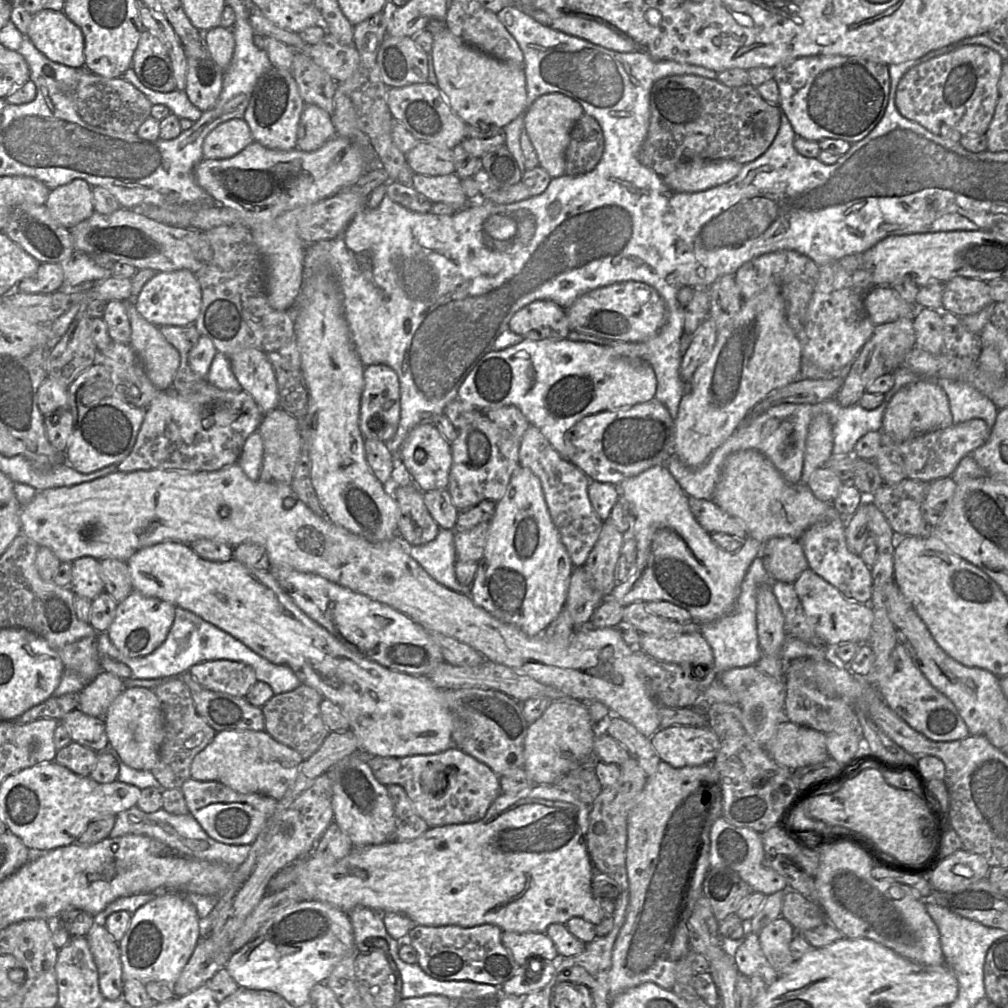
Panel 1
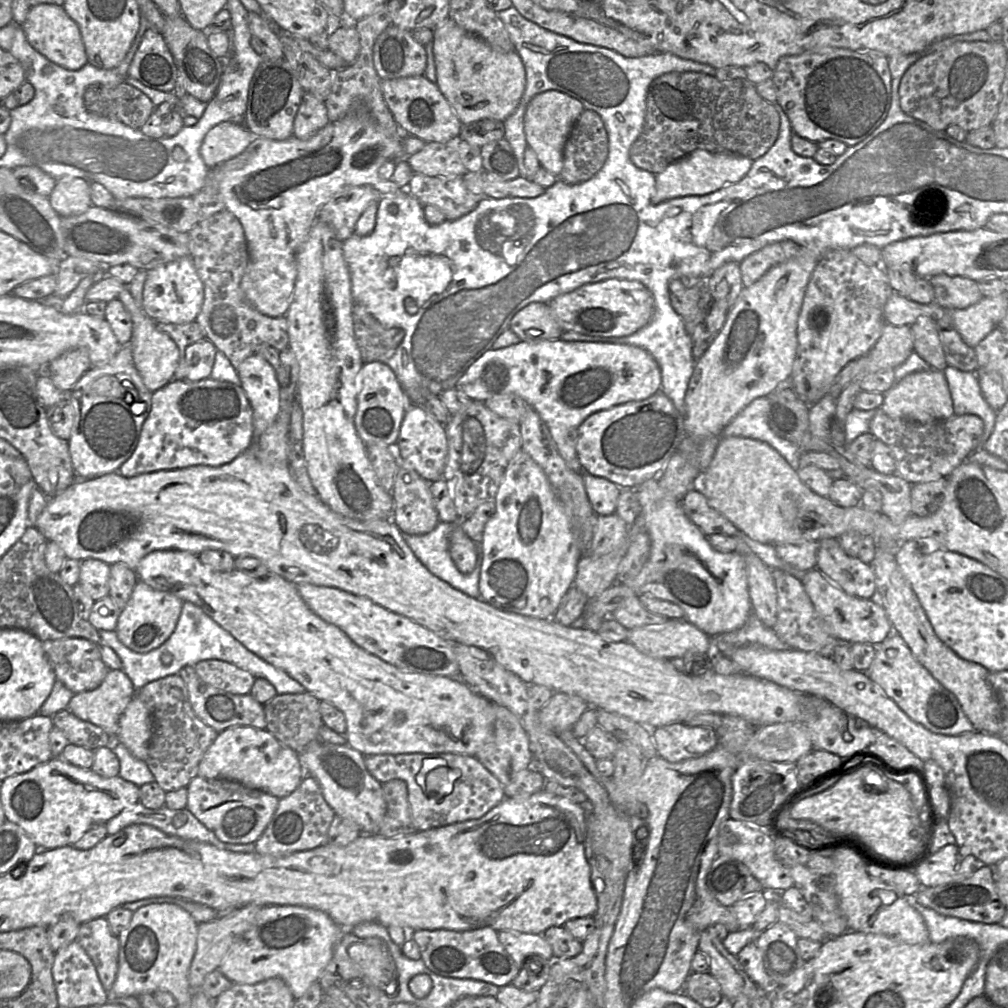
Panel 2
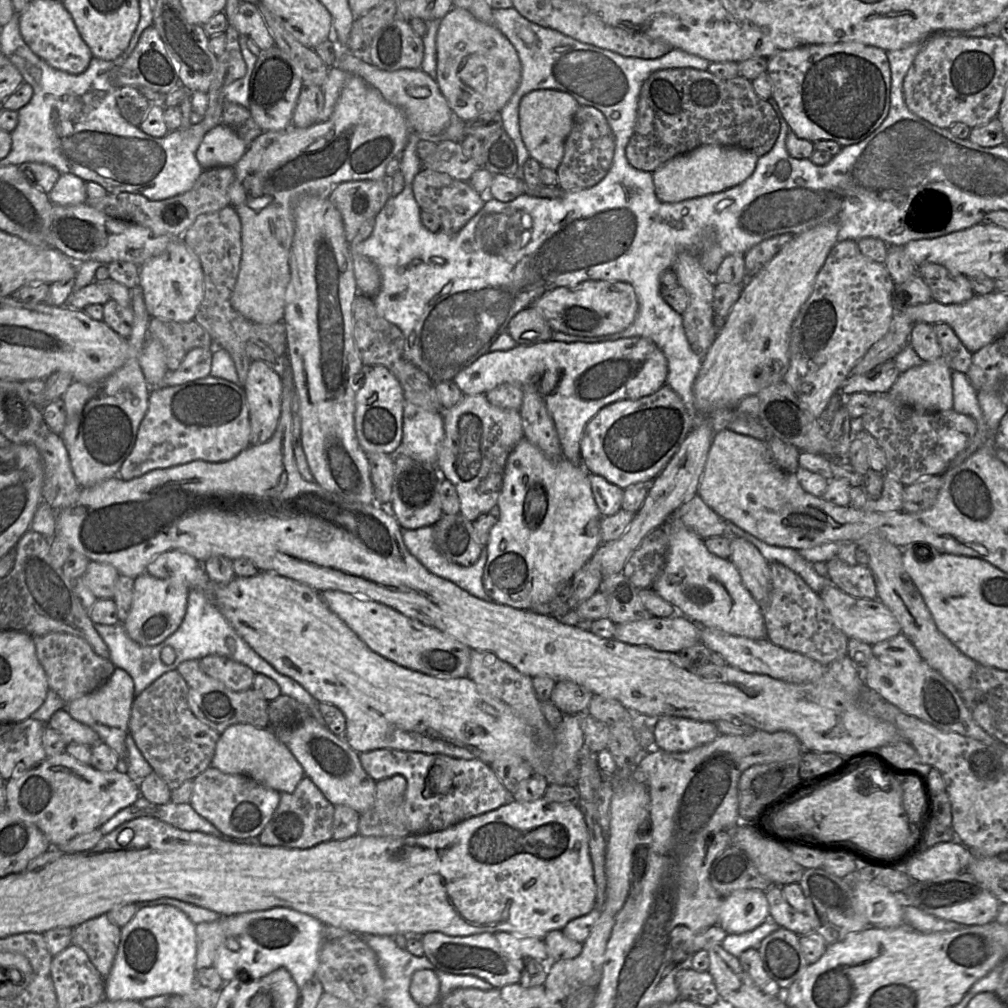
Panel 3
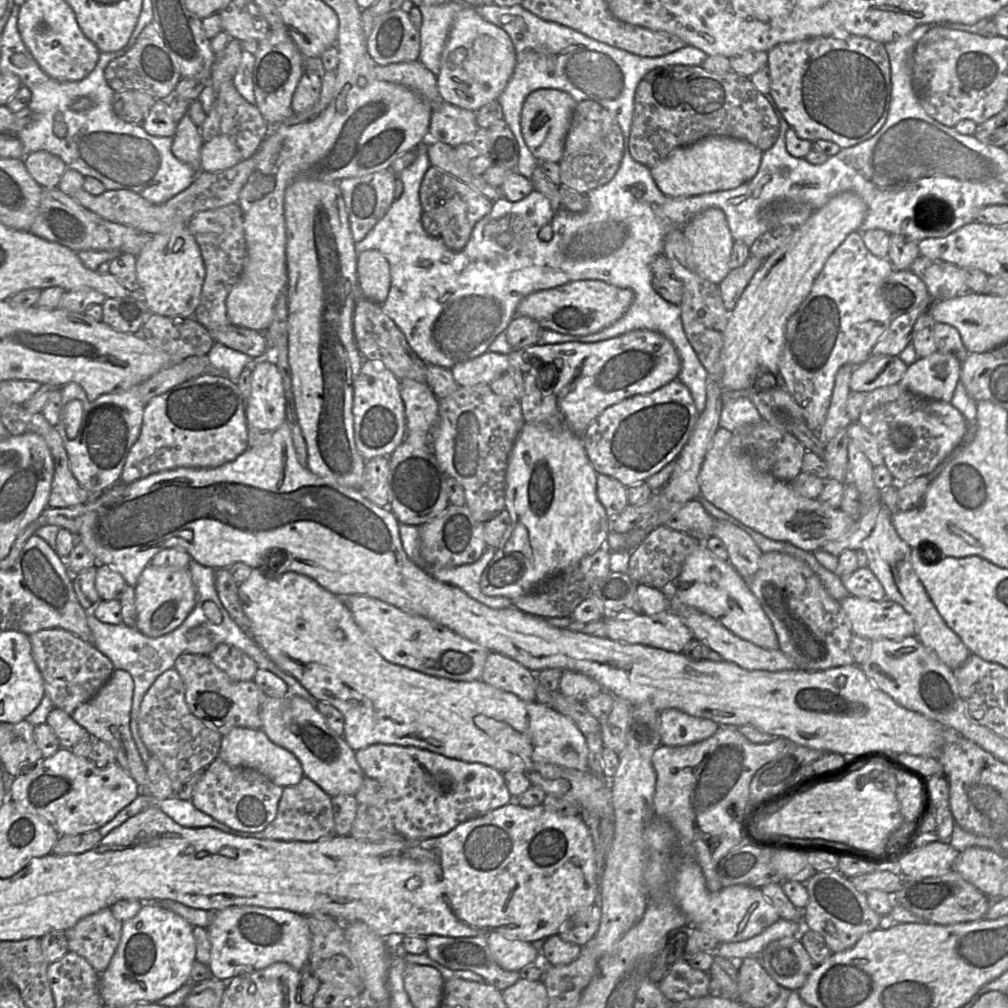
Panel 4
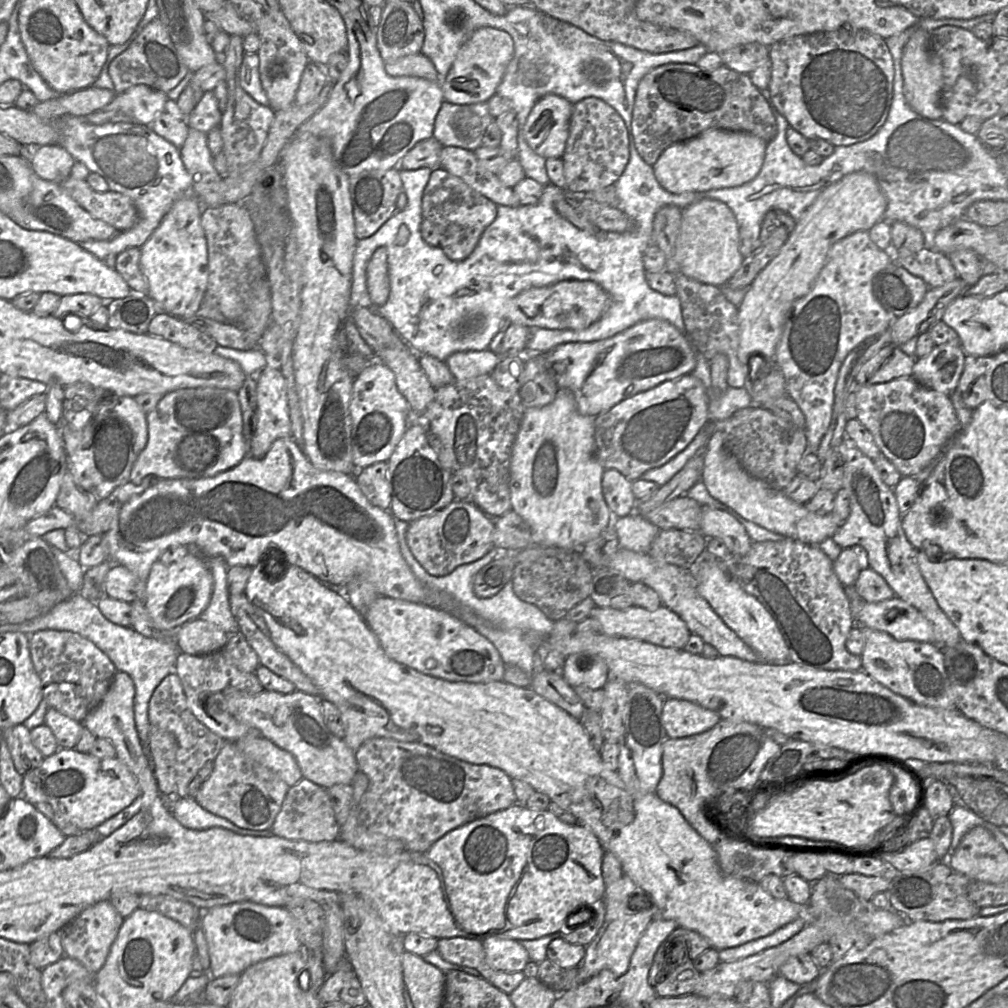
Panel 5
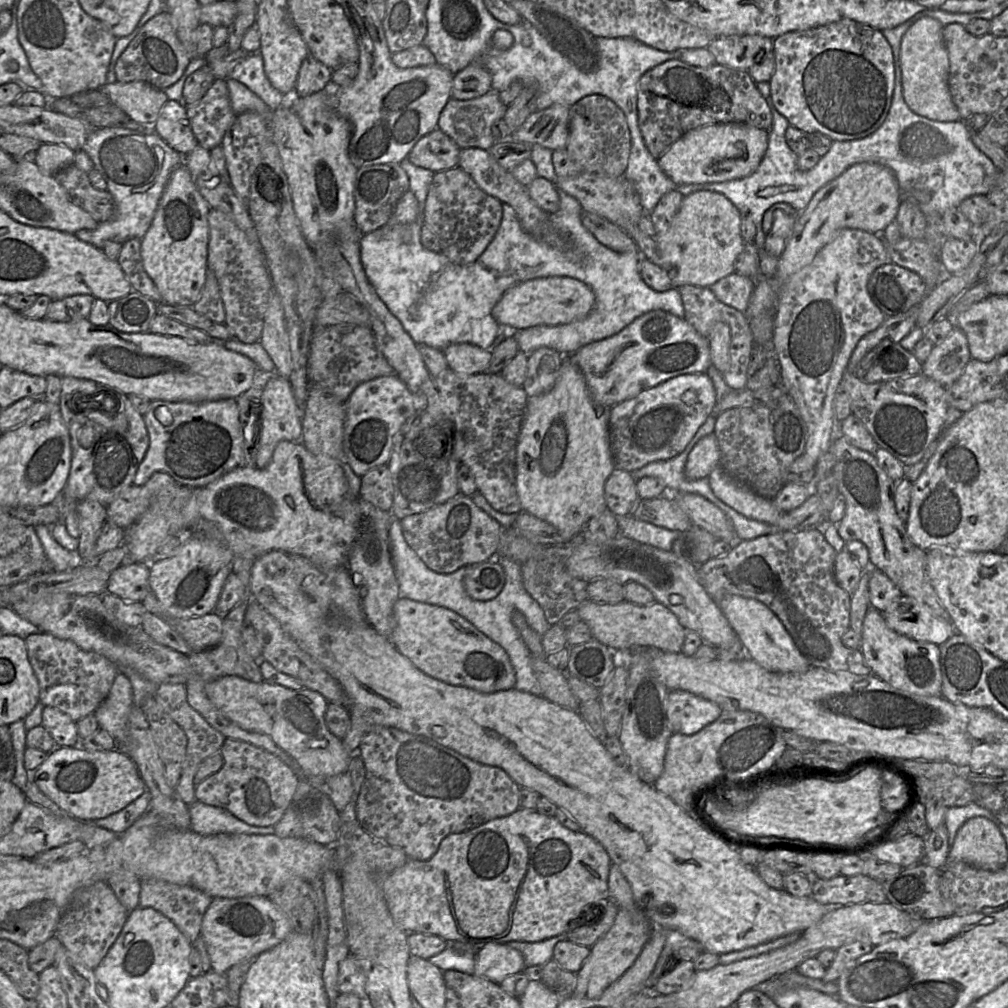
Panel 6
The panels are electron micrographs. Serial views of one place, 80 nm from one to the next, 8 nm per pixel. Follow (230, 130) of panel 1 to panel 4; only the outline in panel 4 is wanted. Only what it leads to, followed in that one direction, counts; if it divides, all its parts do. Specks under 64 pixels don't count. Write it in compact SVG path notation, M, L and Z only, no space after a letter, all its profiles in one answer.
M220 133L201 147L201 170L218 172L242 161L239 149L226 135Z

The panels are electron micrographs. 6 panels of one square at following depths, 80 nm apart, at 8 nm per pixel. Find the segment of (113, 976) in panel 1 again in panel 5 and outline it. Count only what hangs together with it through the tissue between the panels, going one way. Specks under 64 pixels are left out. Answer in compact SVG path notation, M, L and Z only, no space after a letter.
M102 900L86 908L58 931L65 956L77 960L91 973L97 973L105 964L124 919L117 912L111 900Z

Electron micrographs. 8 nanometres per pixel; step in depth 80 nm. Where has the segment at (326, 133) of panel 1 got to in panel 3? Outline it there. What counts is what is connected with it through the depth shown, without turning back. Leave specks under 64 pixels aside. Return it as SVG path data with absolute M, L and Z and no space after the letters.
M303 84L292 116L292 124L298 128L306 128L318 122L324 107L322 86Z

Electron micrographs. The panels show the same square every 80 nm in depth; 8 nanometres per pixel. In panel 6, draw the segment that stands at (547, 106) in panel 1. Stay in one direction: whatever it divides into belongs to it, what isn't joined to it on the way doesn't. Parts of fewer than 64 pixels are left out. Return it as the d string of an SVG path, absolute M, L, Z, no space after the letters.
M553 104L535 111L524 123L505 138L505 142L525 142L551 149L566 148L569 138L569 108L563 104Z

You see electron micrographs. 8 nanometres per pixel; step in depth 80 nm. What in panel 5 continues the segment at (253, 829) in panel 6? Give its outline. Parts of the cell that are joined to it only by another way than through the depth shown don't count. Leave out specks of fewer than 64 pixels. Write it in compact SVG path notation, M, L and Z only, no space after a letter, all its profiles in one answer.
M194 797L167 798L167 806L171 814L184 826L194 830L203 830L212 827L220 827L240 835L263 837L271 834L270 829L249 830L236 826L229 820L217 816L201 807Z

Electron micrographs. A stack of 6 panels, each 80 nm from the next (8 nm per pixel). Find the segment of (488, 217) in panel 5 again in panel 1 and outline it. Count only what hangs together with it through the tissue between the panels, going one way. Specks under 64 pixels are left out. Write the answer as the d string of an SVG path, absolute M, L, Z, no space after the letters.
M414 173L410 185L427 197L432 203L442 202L455 208L464 209L470 200L461 187L461 179L456 174L428 176Z

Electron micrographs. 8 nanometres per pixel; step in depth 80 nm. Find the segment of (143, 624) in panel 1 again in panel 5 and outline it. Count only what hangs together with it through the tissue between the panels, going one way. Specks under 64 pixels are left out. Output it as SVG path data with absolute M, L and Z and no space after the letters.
M196 551L182 559L163 564L155 562L145 584L144 606L155 627L162 631L176 631L184 623L198 618L208 606L213 588L213 577L205 558Z

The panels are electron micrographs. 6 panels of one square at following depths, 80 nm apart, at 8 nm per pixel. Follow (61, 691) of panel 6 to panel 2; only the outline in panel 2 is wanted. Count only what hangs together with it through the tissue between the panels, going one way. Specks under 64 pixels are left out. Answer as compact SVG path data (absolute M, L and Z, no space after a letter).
M64 638L42 642L44 652L54 670L56 679L72 693L78 694L98 688L110 669L102 661L99 648L84 638Z

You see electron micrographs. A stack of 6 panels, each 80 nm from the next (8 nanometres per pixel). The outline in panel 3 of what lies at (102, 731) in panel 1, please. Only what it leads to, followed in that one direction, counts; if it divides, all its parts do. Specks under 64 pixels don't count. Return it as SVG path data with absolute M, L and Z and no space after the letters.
M66 709L55 712L47 726L56 730L67 745L79 744L93 748L103 743L92 728L73 719Z

